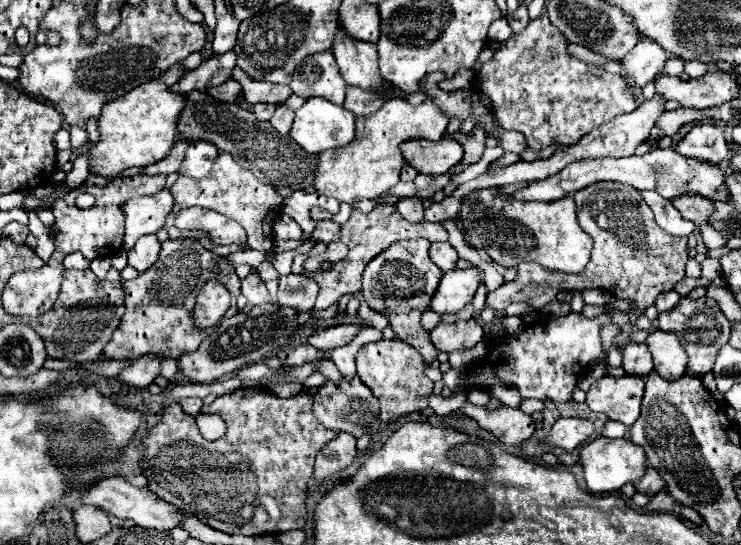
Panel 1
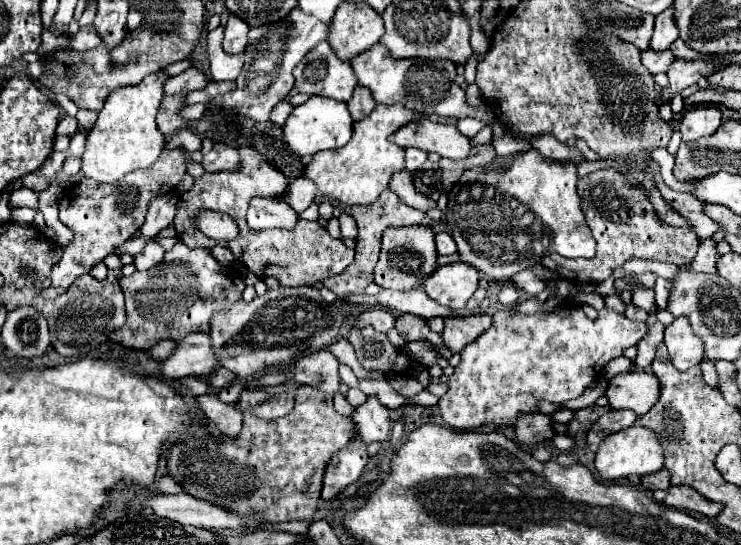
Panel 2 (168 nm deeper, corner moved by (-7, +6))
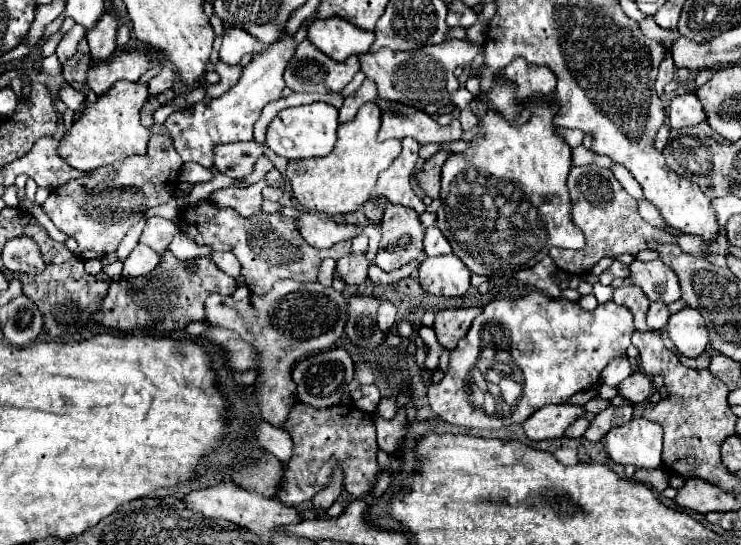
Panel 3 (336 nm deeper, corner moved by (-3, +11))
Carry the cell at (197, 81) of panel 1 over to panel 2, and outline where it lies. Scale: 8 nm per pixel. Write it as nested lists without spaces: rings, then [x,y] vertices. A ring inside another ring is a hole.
[[[189,67],[187,71],[183,71],[175,77],[169,77],[163,85],[163,91],[165,91],[165,95],[185,95],[195,89],[203,89],[205,85],[207,85],[205,75],[199,69]]]

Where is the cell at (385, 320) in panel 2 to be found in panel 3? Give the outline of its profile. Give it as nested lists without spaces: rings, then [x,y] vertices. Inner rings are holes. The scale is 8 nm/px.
[[[383,300],[381,306],[379,306],[379,328],[381,328],[385,334],[391,332],[393,324],[395,324],[395,314],[397,314],[395,306],[393,306],[391,302]]]

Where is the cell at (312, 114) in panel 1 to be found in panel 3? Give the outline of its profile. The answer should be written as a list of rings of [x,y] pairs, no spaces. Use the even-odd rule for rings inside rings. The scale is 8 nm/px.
[[[313,102],[307,106],[285,108],[271,120],[267,128],[267,146],[287,160],[327,156],[335,148],[337,128],[339,128],[339,110],[327,102]]]

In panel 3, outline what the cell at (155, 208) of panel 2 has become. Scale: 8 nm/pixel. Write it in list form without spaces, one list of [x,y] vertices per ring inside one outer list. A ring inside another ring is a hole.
[[[153,216],[153,218],[147,218],[147,222],[145,222],[143,234],[141,234],[141,242],[145,242],[145,244],[151,246],[157,254],[161,254],[163,250],[167,250],[171,238],[173,238],[177,232],[179,232],[179,230],[177,230],[175,222],[165,220],[165,218],[159,218],[159,216]]]

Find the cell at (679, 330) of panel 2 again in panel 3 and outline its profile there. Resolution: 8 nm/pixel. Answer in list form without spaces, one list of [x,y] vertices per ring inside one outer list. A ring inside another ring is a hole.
[[[683,308],[681,312],[673,314],[665,330],[675,348],[687,358],[697,358],[707,348],[707,326],[695,308]]]

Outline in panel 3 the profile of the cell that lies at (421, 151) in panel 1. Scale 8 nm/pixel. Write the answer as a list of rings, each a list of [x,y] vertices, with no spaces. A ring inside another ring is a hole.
[[[375,98],[381,108],[381,130],[379,130],[379,140],[389,140],[389,138],[413,138],[419,144],[449,144],[455,140],[461,140],[463,128],[457,118],[453,118],[447,126],[441,126],[437,120],[433,120],[429,114],[405,106],[405,104],[395,104],[389,100]]]

